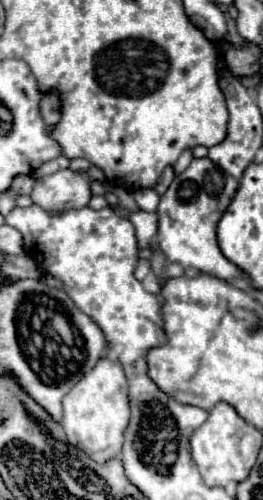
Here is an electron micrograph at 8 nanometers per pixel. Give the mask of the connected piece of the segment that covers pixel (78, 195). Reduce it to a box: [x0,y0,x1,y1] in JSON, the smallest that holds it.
[32,168,92,212]

